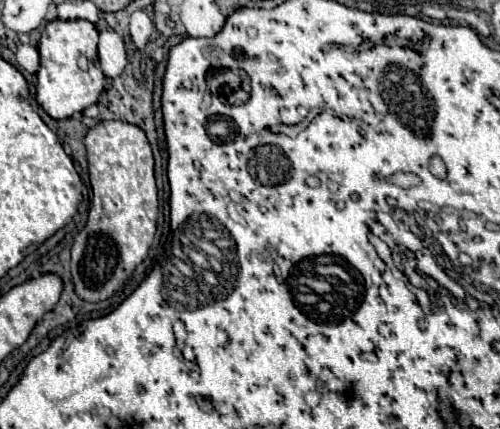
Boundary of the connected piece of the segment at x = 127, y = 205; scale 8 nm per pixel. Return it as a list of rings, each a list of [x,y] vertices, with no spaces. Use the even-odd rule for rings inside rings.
[[[122,120],[98,122],[86,134],[84,146],[88,150],[88,172],[92,186],[92,204],[88,210],[88,222],[78,232],[72,244],[72,282],[76,294],[88,302],[100,302],[110,298],[134,272],[134,268],[146,258],[152,238],[156,234],[158,218],[158,190],[154,182],[154,156],[146,134]]]

